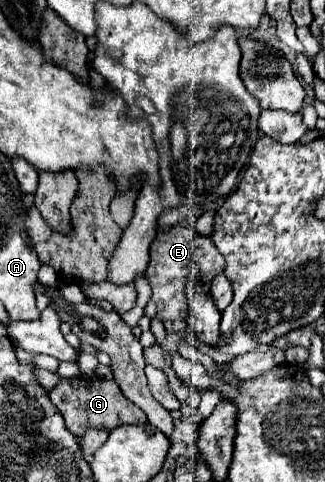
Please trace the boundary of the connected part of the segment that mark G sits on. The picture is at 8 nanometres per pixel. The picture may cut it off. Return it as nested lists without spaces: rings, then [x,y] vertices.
[[[61,379],[61,383],[53,391],[49,391],[49,399],[61,411],[61,415],[65,417],[67,429],[73,435],[79,435],[79,437],[91,425],[103,427],[103,429],[113,429],[113,427],[119,427],[123,423],[133,423],[133,425],[147,423],[145,413],[121,393],[121,389],[117,387],[117,383],[113,379],[111,381],[97,379],[97,381],[91,381],[91,383],[77,385],[77,387],[71,387],[71,379]]]

